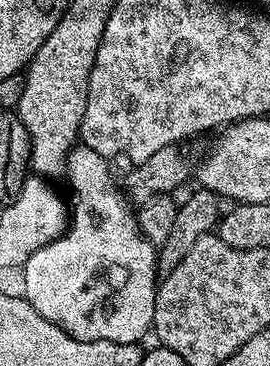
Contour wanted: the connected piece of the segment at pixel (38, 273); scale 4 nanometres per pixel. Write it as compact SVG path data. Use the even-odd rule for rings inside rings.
M83 144L72 147L68 157L66 179L76 195L70 198L68 229L50 244L38 248L22 267L24 273L23 297L46 320L61 326L70 336L83 342L110 340L118 344L139 343L144 333L152 330L154 300L158 275L157 247L140 235L140 225L127 197L112 183L109 163L94 148Z

